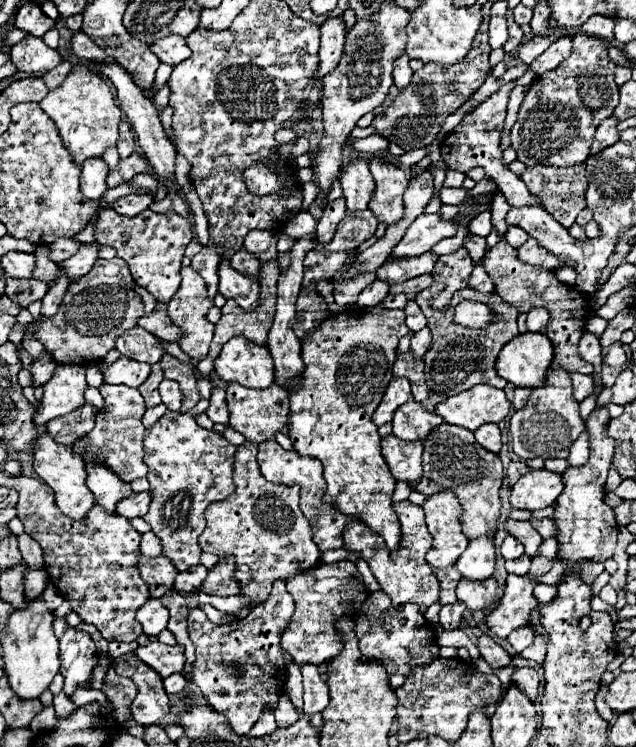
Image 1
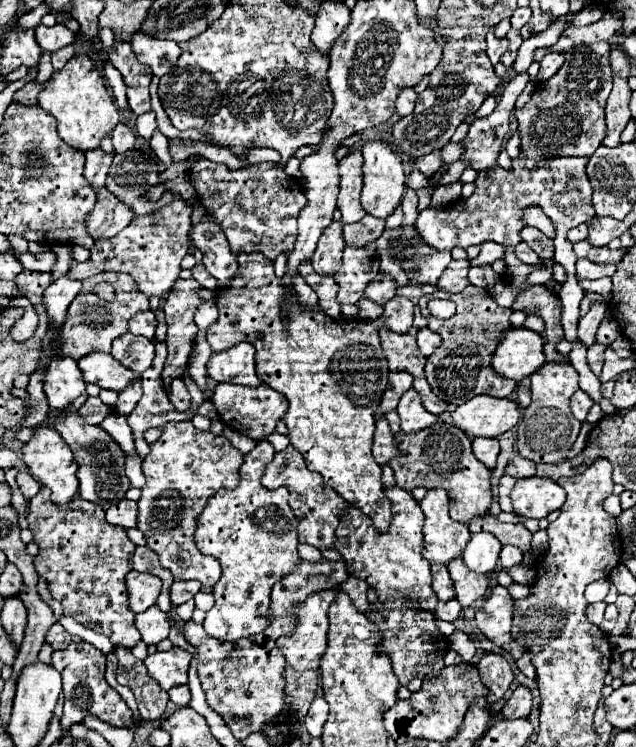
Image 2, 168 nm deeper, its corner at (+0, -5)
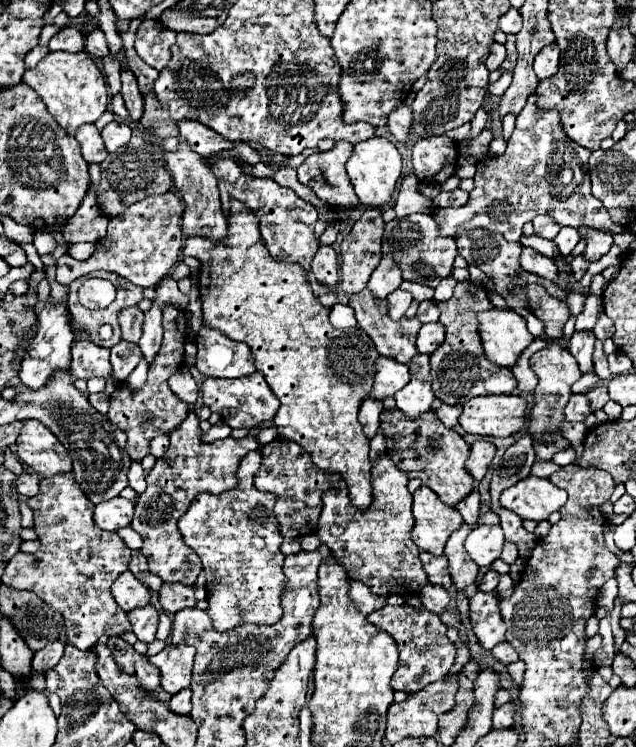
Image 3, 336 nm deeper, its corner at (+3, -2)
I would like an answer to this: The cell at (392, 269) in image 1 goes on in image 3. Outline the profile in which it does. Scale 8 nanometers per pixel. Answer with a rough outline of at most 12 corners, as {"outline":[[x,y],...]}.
{"outline":[[430,215],[386,223],[382,253],[406,281],[436,287],[456,241]]}

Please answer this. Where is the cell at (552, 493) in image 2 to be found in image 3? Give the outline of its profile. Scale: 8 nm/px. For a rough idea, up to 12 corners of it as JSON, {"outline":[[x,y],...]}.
{"outline":[[526,477],[500,495],[520,519],[544,521],[566,503],[548,479]]}

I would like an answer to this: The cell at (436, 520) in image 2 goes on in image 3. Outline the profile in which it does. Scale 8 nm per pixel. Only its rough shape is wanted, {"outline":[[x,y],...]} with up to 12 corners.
{"outline":[[430,487],[414,491],[412,541],[442,555],[462,525]]}

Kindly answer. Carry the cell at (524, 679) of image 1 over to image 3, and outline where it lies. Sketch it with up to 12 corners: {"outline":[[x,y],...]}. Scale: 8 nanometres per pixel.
{"outline":[[514,705],[494,711],[492,729],[510,729]]}

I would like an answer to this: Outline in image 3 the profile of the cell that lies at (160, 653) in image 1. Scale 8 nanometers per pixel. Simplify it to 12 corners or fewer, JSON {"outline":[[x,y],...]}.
{"outline":[[168,645],[148,657],[170,695],[190,687],[194,647]]}

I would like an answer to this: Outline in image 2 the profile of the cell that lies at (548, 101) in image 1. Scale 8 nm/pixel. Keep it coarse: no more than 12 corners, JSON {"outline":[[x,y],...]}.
{"outline":[[567,52],[515,108],[527,168],[605,138],[609,54]]}

